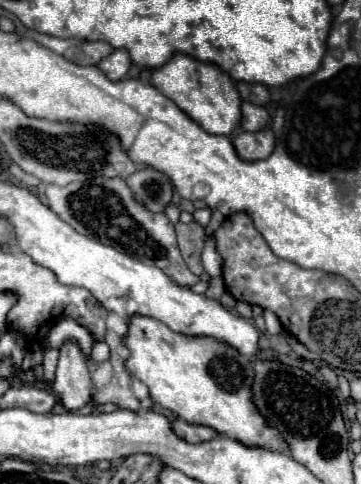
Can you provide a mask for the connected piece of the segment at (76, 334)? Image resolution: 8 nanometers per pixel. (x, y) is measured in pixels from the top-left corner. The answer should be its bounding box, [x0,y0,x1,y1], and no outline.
[42,319,94,357]

